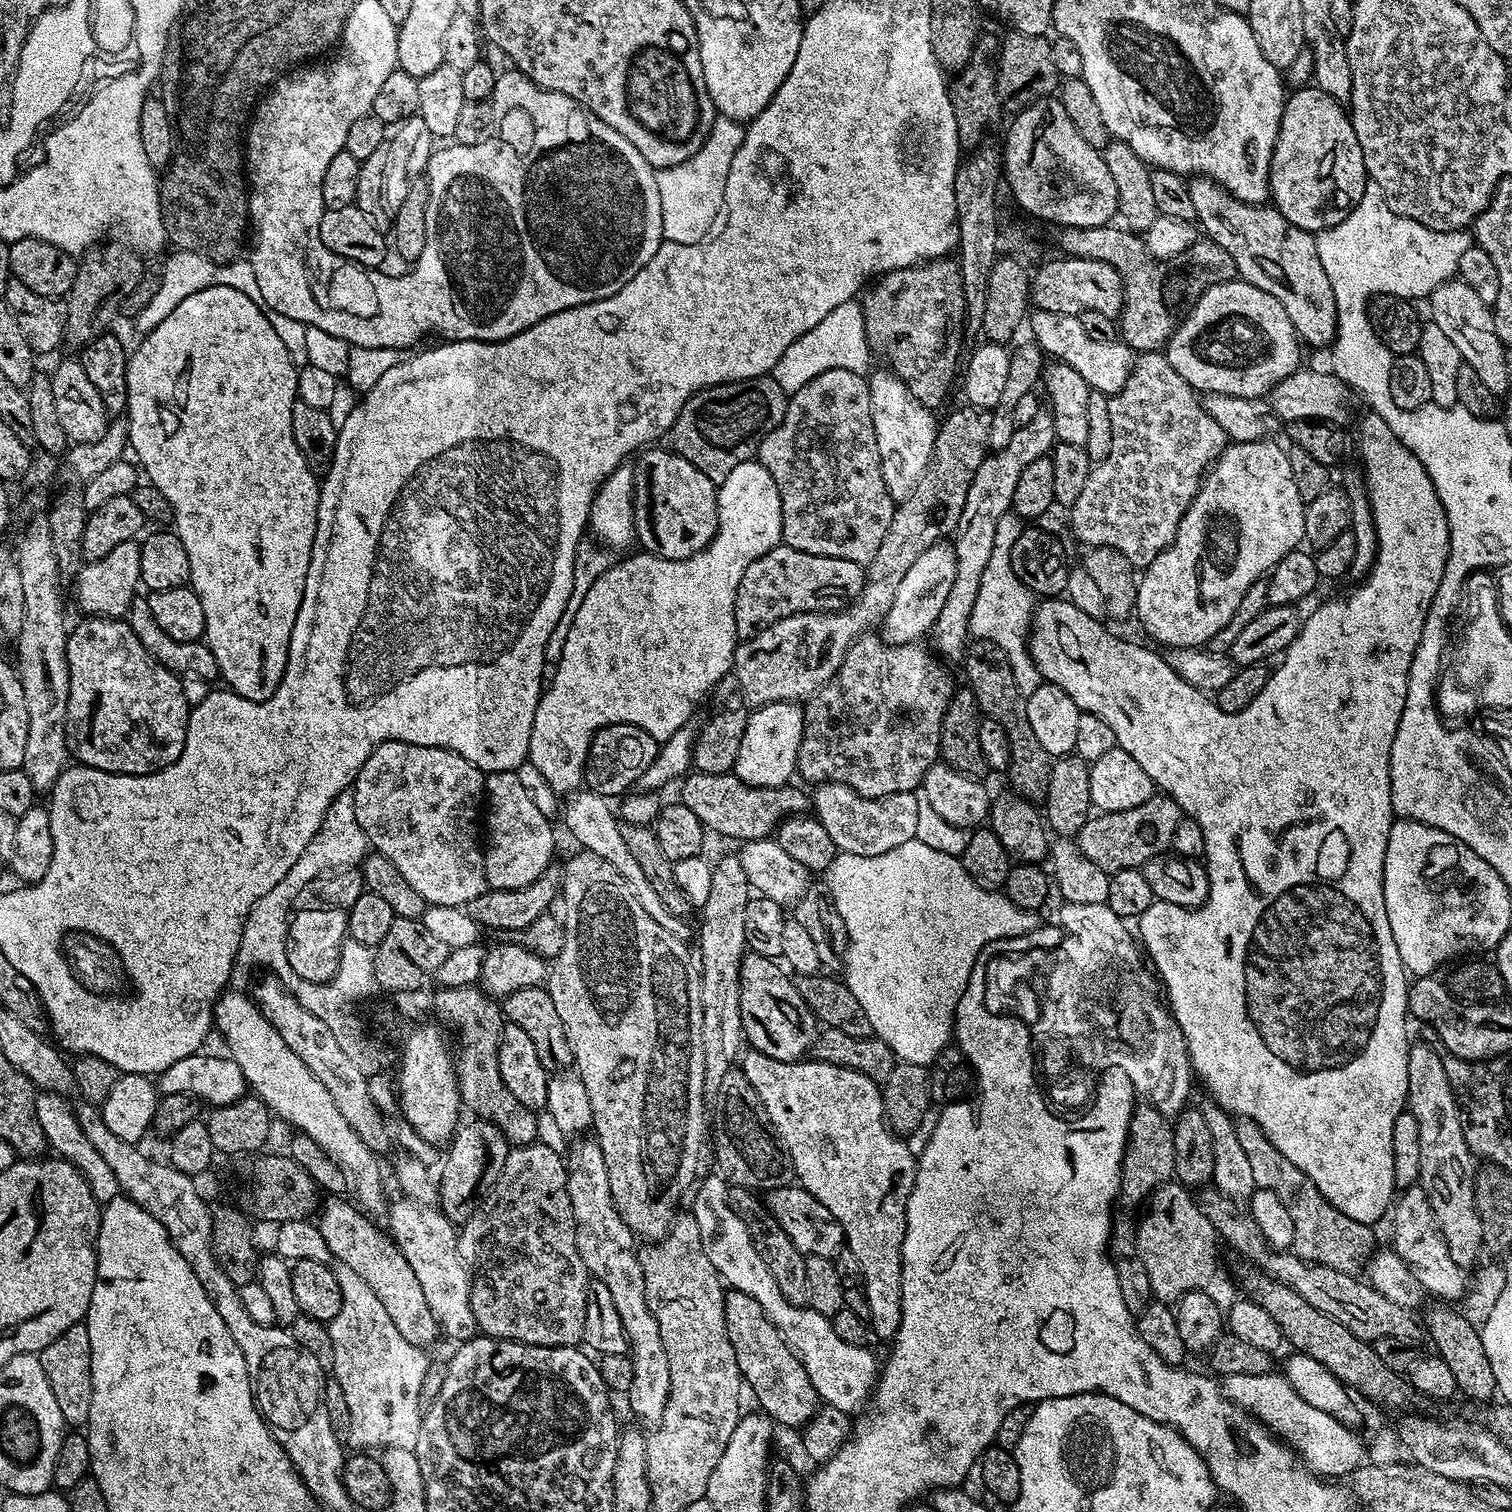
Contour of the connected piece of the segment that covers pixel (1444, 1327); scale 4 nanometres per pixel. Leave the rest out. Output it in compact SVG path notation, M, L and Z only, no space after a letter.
M1444 1302L1433 1303L1433 1308L1423 1318L1426 1325L1426 1336L1432 1339L1435 1351L1450 1366L1456 1379L1456 1387L1461 1393L1465 1392L1472 1400L1491 1401L1497 1395L1494 1382L1494 1370L1490 1370L1490 1358L1486 1358L1486 1350L1482 1350L1480 1329L1471 1324L1460 1312L1455 1312L1455 1307Z

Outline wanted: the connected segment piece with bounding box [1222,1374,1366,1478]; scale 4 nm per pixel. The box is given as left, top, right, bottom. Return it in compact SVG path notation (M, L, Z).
M1234 1374L1223 1377L1222 1387L1228 1399L1234 1401L1239 1408L1243 1408L1252 1416L1256 1417L1266 1428L1272 1429L1273 1433L1285 1444L1291 1446L1298 1453L1301 1460L1312 1469L1313 1472L1324 1478L1347 1477L1355 1468L1361 1467L1366 1456L1366 1444L1355 1436L1356 1432L1351 1427L1344 1425L1330 1413L1316 1410L1297 1394L1291 1385L1280 1374Z

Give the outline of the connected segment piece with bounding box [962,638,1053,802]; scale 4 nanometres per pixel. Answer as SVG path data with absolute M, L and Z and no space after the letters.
M980 638L967 645L962 666L964 676L968 679L965 680L967 687L972 689L981 713L1000 723L1010 738L1012 764L1008 767L1006 779L1012 783L1011 791L1023 800L1043 801L1048 795L1053 757L1042 750L1042 742L1034 738L1034 730L1030 727L1030 718L1026 714L1026 698L1018 690L1018 682L1014 682L1014 670L1010 670L1006 654L991 640Z

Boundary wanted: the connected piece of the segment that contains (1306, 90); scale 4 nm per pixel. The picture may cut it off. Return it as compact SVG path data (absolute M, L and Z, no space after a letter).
M1300 86L1295 91L1284 101L1284 113L1270 162L1268 189L1271 203L1288 222L1319 234L1352 213L1356 203L1364 197L1364 188L1370 181L1362 158L1362 146L1358 144L1358 134L1354 134L1352 117L1345 105L1315 86Z

